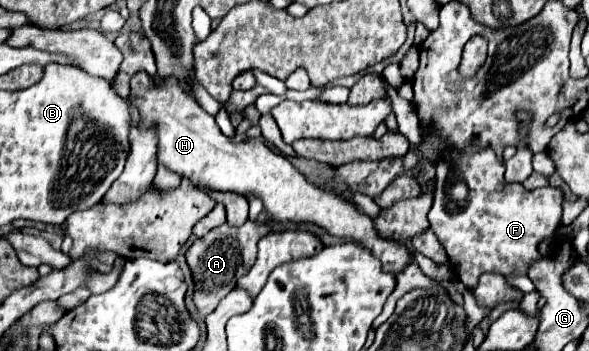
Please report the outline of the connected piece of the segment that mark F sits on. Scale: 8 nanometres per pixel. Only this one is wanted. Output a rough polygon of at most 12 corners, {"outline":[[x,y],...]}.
{"outline":[[491,147],[435,163],[429,223],[469,289],[525,275],[561,190],[507,183]]}

